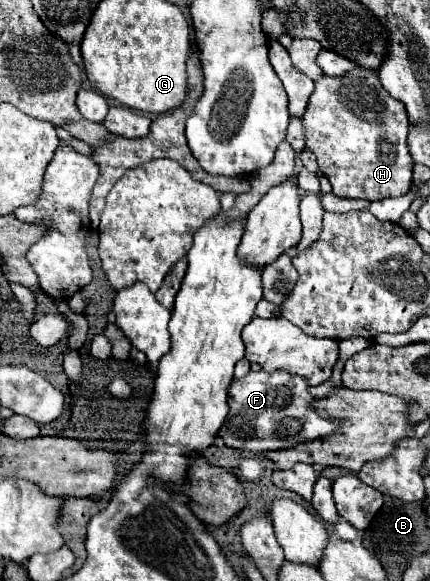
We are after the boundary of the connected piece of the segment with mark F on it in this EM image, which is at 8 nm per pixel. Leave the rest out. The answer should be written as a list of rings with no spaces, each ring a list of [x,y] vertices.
[[[264,369],[250,371],[242,379],[234,379],[228,387],[228,417],[218,431],[224,445],[236,451],[248,451],[254,455],[290,449],[306,441],[322,439],[342,425],[342,419],[322,417],[314,407],[314,397],[310,395],[310,385],[296,375],[284,371],[268,373]]]

